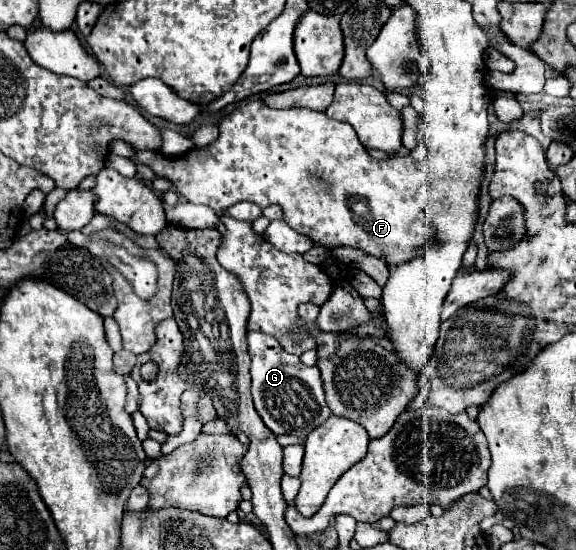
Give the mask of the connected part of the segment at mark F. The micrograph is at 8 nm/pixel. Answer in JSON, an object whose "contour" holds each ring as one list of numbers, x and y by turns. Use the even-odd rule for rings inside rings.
{"contour":[[255,99,221,121,219,139,203,149,193,147,187,155,179,159,163,157,159,151,137,151,135,163,149,165,157,175,173,181,177,191,189,203,203,203,215,213,241,203,251,201,259,207,277,203,283,209,283,219,291,229,309,237,313,245,327,249,333,247,355,247,365,255,377,257,387,263,389,269,399,263,423,255,439,245,435,225,427,215,427,145,423,133,417,127,417,147,405,157,375,159,359,143,357,133,351,125,333,121,325,113,291,107,291,109,271,109,263,101]]}

